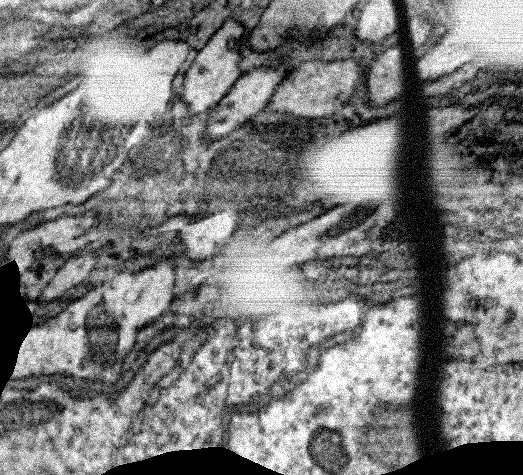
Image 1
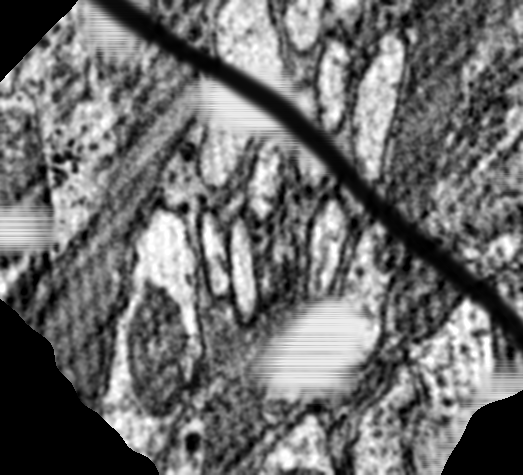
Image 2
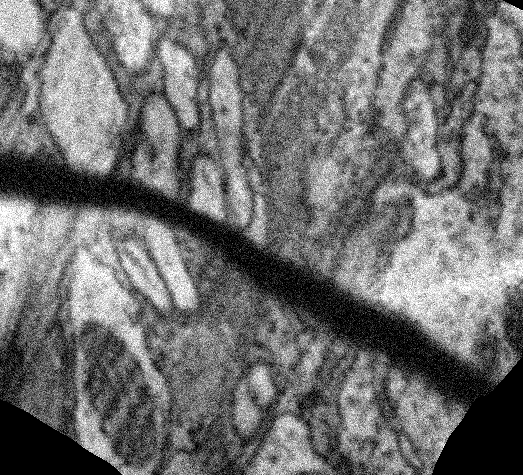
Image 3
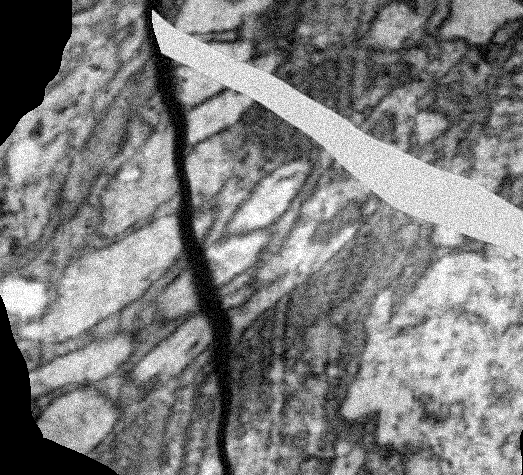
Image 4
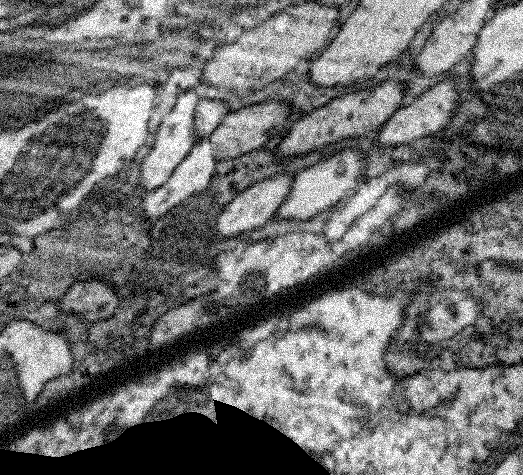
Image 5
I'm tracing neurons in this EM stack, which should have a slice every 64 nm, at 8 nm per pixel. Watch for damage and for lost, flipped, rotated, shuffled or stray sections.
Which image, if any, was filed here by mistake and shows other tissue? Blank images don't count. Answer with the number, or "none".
none

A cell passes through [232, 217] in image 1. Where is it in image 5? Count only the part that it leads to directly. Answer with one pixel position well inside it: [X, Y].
[93, 301]

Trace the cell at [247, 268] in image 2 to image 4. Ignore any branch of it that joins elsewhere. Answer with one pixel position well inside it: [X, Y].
[218, 113]

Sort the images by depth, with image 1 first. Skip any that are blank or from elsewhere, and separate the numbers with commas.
1, 4, 5, 3, 2

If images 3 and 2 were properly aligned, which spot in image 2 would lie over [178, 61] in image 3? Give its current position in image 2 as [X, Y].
[338, 41]

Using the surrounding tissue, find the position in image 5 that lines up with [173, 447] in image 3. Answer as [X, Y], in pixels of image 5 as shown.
[14, 249]

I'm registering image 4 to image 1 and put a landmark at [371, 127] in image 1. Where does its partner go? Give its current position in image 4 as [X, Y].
[221, 226]

